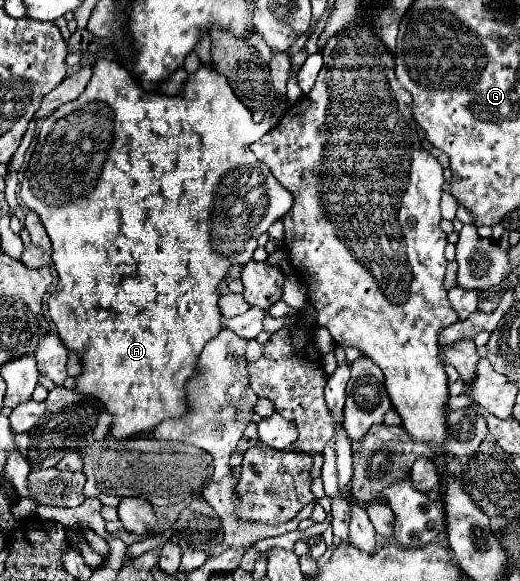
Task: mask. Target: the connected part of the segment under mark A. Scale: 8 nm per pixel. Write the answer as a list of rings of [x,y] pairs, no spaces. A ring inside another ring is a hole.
[[[98,59],[92,63],[92,79],[78,99],[62,105],[52,115],[42,119],[38,143],[20,185],[20,197],[30,211],[38,213],[52,241],[52,261],[60,281],[50,293],[48,311],[64,345],[76,351],[82,359],[82,373],[78,377],[76,391],[90,393],[106,405],[106,409],[114,415],[114,423],[110,427],[114,437],[136,437],[138,433],[150,433],[160,421],[180,417],[186,411],[184,383],[192,375],[196,359],[208,339],[222,331],[216,285],[220,279],[224,279],[230,265],[248,263],[252,259],[252,251],[256,249],[258,237],[290,211],[294,201],[290,191],[284,189],[268,167],[264,167],[250,151],[250,145],[274,129],[276,123],[278,121],[274,115],[262,119],[262,123],[254,123],[250,109],[244,107],[234,95],[232,87],[228,87],[228,79],[208,63],[200,63],[198,71],[188,77],[182,91],[170,97],[156,91],[144,91],[122,63],[108,59]]]

